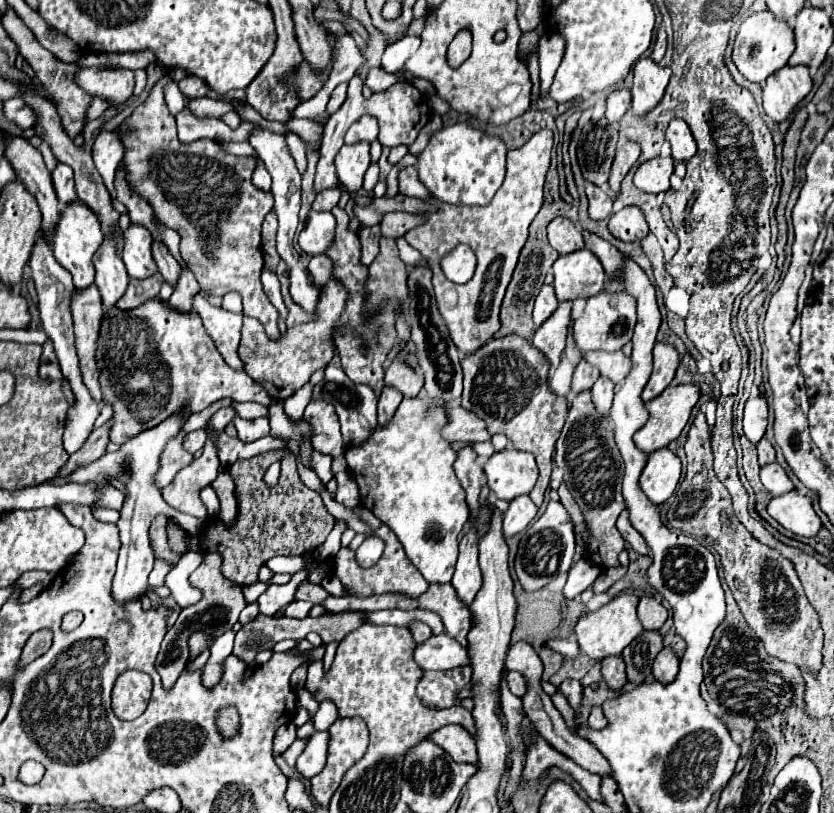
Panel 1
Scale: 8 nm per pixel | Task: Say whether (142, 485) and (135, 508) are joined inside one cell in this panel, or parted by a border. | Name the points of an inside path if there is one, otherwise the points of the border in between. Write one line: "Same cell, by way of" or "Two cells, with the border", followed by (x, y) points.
Same cell, by way of (142, 498)

